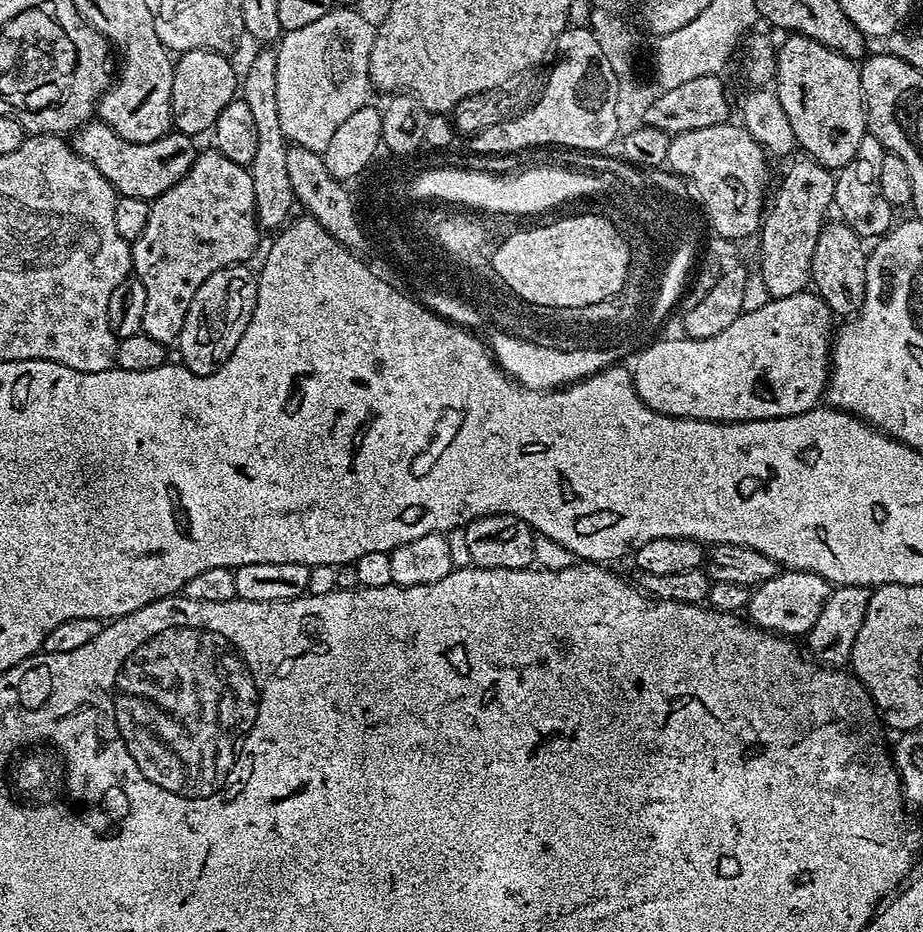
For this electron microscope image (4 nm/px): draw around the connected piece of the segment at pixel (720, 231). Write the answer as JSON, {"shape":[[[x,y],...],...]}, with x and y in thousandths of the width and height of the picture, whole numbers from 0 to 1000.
{"shape":[[[785,131],[774,135],[761,135],[761,139],[733,142],[725,152],[723,182],[742,189],[754,205],[757,222],[766,233],[766,244],[777,254],[804,258],[818,254],[823,248],[826,233],[830,226],[828,201],[832,197],[832,174],[834,167],[829,159],[819,151],[801,132]]]}

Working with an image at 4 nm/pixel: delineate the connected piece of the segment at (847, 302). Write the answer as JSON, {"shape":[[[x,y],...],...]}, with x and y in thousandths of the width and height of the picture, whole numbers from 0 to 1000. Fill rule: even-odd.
{"shape":[[[913,238],[894,239],[886,251],[886,260],[882,264],[880,277],[879,304],[883,312],[895,324],[895,328],[907,340],[922,341],[932,334],[936,323],[936,304],[938,303],[938,285],[940,277],[935,266],[933,254],[927,248]]]}

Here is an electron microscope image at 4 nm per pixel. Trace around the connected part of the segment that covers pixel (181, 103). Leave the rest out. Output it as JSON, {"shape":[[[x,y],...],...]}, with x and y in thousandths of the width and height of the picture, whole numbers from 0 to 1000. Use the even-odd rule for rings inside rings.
{"shape":[[[206,54],[198,57],[190,65],[189,97],[186,98],[186,131],[192,142],[200,142],[203,146],[216,147],[216,142],[233,138],[236,122],[245,118],[249,108],[258,103],[258,77],[251,74],[248,61],[242,56],[229,56],[228,54]]]}

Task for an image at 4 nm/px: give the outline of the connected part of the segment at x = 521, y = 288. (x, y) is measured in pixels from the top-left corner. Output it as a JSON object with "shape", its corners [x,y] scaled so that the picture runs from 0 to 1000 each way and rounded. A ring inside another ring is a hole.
{"shape":[[[615,232],[587,245],[564,247],[557,250],[544,264],[540,264],[537,284],[543,296],[550,300],[561,313],[574,322],[595,326],[633,326],[657,318],[663,310],[671,309],[676,296],[679,271],[676,269],[677,253],[654,232]]]}

